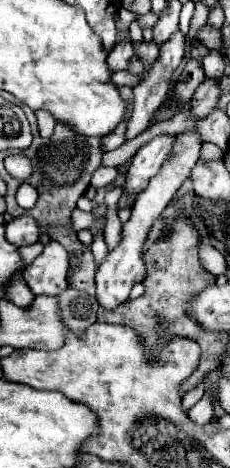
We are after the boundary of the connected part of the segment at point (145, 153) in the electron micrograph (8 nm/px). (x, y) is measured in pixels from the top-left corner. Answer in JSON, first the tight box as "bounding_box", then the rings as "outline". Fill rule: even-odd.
{"bounding_box":[127,136,173,206],"outline":[[[157,136],[153,138],[149,144],[145,144],[143,148],[139,148],[139,152],[135,154],[133,162],[131,162],[131,170],[127,172],[127,194],[129,200],[127,204],[131,206],[131,200],[143,192],[147,188],[147,182],[159,172],[159,166],[167,160],[167,154],[171,154],[171,138],[173,136]]]}

